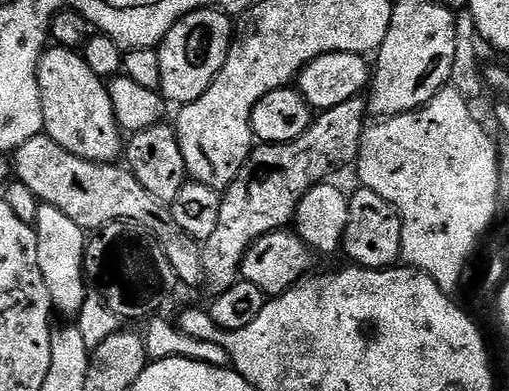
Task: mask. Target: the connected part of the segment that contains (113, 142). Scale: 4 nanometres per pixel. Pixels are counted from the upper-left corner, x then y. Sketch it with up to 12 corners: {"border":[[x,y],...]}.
{"border":[[73,48],[38,63],[44,132],[68,154],[117,161],[107,81]]}

